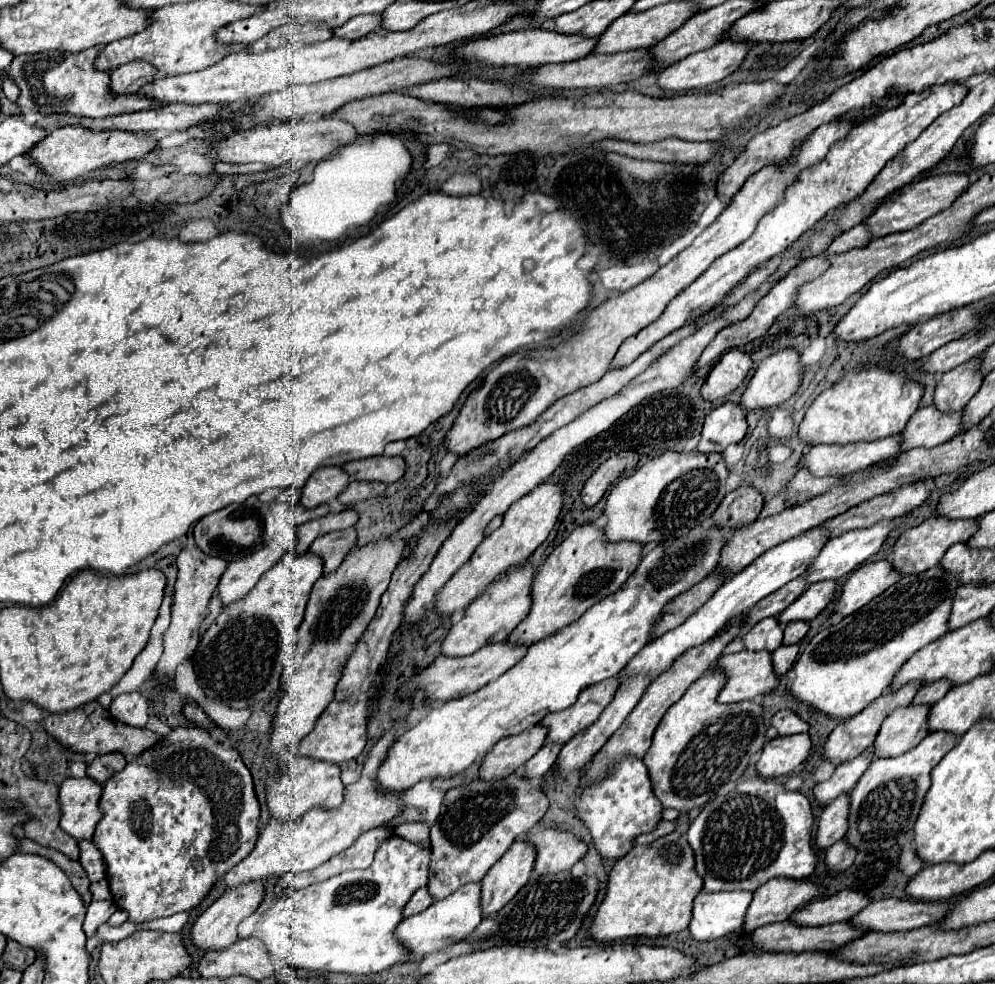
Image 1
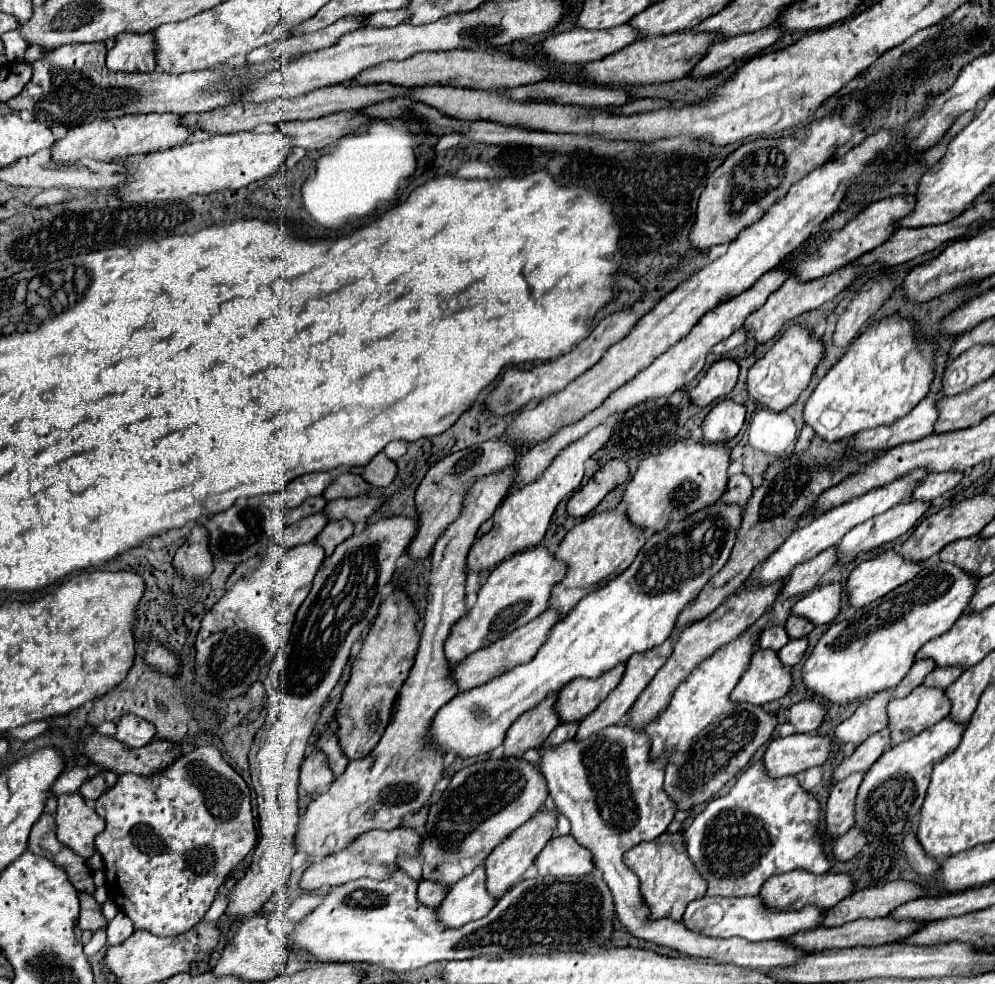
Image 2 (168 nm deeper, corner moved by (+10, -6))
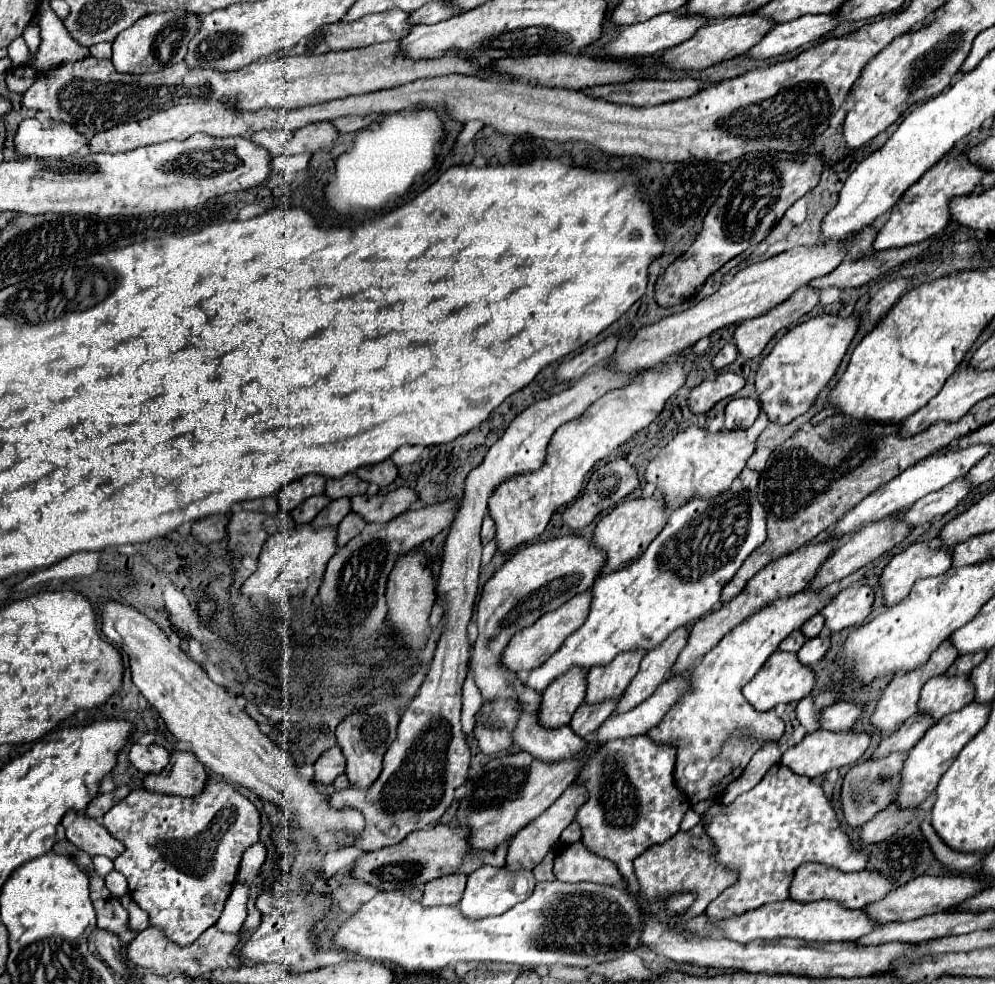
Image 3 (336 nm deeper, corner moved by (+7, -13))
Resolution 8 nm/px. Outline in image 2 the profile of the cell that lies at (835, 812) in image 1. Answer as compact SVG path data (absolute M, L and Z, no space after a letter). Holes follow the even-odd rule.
M864 772L852 774L832 786L828 802L826 802L826 830L828 830L830 838L842 836L854 826L852 802L856 798L860 778L864 778Z

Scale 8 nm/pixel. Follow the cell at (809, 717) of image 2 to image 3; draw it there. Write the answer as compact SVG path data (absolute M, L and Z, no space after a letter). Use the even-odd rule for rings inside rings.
M847 701L835 703L821 713L821 727L831 729L831 731L851 729L861 717L861 713L863 713L863 705L847 703Z

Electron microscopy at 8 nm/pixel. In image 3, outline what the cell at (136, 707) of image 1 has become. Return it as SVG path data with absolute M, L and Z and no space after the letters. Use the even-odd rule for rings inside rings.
M133 745L129 751L129 761L133 763L133 767L141 773L161 773L167 765L169 765L169 751L165 747L159 745Z

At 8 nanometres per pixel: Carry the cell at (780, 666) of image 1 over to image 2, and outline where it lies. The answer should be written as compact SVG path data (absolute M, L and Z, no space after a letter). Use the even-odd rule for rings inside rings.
M798 638L798 640L790 640L780 652L778 652L778 658L780 662L790 670L794 664L800 662L802 654L806 652L806 646L808 646L808 638Z

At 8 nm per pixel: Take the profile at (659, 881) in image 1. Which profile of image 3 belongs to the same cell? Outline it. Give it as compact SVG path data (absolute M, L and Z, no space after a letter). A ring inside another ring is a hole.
M699 801L699 803L693 805L692 808L702 816L698 825L689 831L677 831L665 843L649 847L643 855L639 855L635 859L635 875L641 875L639 885L641 885L641 891L649 899L667 897L667 895L679 893L679 891L699 893L699 897L691 905L691 909L685 913L685 917L697 917L699 913L703 913L705 907L719 893L723 893L729 885L733 885L737 881L735 871L729 871L715 861L715 847L711 843L711 837L706 833L706 824L703 817L703 814L711 805L713 805L713 801ZM649 875L653 875L653 877L649 877Z

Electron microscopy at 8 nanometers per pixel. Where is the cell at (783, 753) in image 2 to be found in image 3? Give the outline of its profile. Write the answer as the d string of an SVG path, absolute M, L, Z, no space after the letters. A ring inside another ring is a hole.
M817 729L815 733L805 735L805 739L799 745L787 749L783 753L781 763L787 765L789 769L793 769L797 775L805 775L805 777L813 779L813 777L819 777L831 769L839 769L843 765L855 763L869 747L869 741L871 741L871 735L865 731L861 731L861 733L853 733L853 731L835 733L835 731L827 731L827 729Z

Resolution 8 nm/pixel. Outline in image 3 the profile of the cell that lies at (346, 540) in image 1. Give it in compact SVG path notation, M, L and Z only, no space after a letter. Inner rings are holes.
M349 513L349 515L345 515L345 519L339 523L339 535L337 535L337 545L339 547L343 547L345 543L349 543L355 535L359 535L361 531L363 531L363 527L365 527L367 523L363 521L363 517L361 515L357 515L357 513Z

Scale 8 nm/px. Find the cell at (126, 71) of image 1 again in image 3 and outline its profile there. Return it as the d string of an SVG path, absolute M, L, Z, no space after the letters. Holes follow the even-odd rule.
M189 11L149 13L147 17L137 19L129 29L119 33L119 37L113 41L111 61L119 73L153 73L173 67L185 59L189 41L197 35L199 25L201 17Z

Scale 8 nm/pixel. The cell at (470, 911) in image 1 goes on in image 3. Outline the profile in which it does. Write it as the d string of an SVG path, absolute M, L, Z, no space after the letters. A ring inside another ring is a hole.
M483 865L469 875L465 895L459 901L459 909L465 913L465 917L471 917L471 919L479 919L479 917L487 917L487 915L501 915L507 909L511 909L513 905L525 901L533 893L533 889L535 889L533 871L519 869L513 873L509 869Z

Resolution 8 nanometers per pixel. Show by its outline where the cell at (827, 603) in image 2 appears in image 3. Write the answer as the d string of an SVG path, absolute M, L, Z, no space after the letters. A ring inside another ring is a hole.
M869 585L861 589L843 589L827 607L819 613L825 617L825 627L829 631L841 631L845 627L861 625L865 617L871 613L875 593Z

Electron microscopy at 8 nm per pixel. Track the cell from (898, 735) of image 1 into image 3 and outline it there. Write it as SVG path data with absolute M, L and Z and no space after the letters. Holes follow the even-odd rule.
M937 675L931 677L921 691L919 711L931 715L933 719L941 719L951 711L959 711L975 699L975 687L967 677L947 677Z

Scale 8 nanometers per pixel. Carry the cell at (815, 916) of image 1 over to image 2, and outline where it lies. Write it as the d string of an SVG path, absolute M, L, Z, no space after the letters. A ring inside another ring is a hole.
M904 880L888 882L888 886L868 888L846 896L836 906L826 910L822 924L830 928L830 926L842 926L858 918L886 916L896 906L908 900L916 900L920 896L922 896L922 888L914 882L904 882Z

